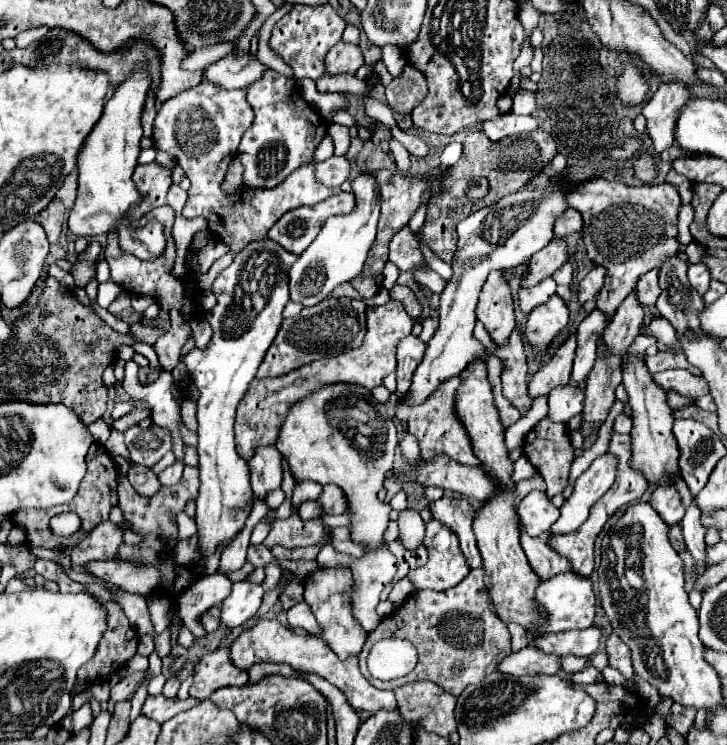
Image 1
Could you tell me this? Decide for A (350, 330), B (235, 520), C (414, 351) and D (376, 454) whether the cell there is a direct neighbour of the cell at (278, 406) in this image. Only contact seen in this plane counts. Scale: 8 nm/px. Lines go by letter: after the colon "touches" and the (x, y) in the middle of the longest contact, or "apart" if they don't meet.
A: touches (322, 357)
B: touches (234, 423)
C: touches (396, 351)
D: touches (315, 392)

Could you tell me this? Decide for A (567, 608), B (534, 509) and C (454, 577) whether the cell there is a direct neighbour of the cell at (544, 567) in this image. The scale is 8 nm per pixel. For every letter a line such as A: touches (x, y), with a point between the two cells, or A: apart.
A: touches (557, 573)
B: touches (530, 534)
C: apart

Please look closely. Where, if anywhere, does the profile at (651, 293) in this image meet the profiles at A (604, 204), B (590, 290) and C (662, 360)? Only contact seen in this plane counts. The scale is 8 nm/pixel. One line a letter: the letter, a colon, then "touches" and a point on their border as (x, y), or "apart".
A: touches (642, 275)
B: apart
C: apart

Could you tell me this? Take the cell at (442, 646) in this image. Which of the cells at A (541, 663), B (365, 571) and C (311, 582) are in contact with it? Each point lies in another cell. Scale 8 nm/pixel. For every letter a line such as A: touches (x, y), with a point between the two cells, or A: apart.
A: touches (500, 660)
B: touches (376, 627)
C: touches (363, 644)

